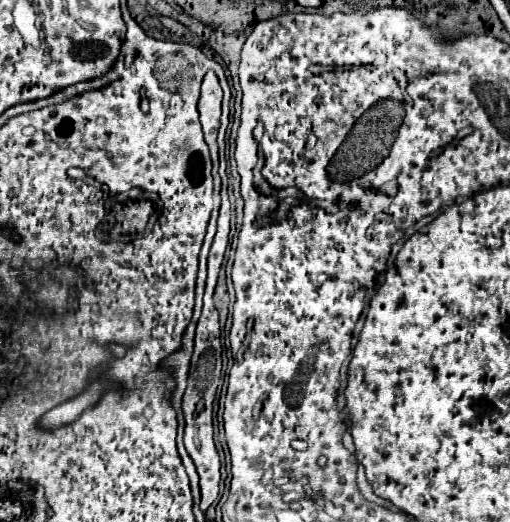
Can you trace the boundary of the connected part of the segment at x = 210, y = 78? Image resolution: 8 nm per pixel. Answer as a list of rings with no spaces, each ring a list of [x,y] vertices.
[[[207,72],[203,78],[203,86],[201,86],[199,114],[201,114],[205,142],[211,150],[211,154],[217,154],[217,130],[219,130],[219,118],[221,118],[221,100],[223,100],[223,90],[219,86],[217,76],[215,76],[215,72]]]

